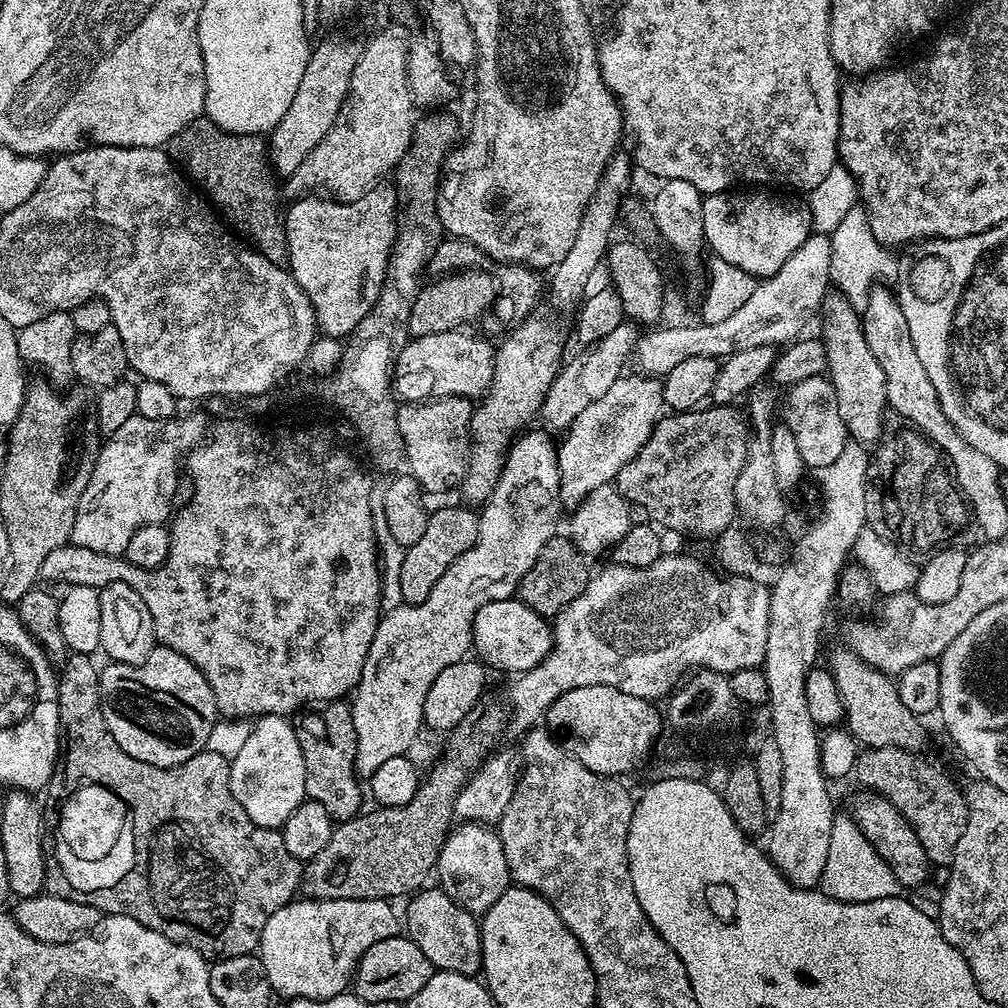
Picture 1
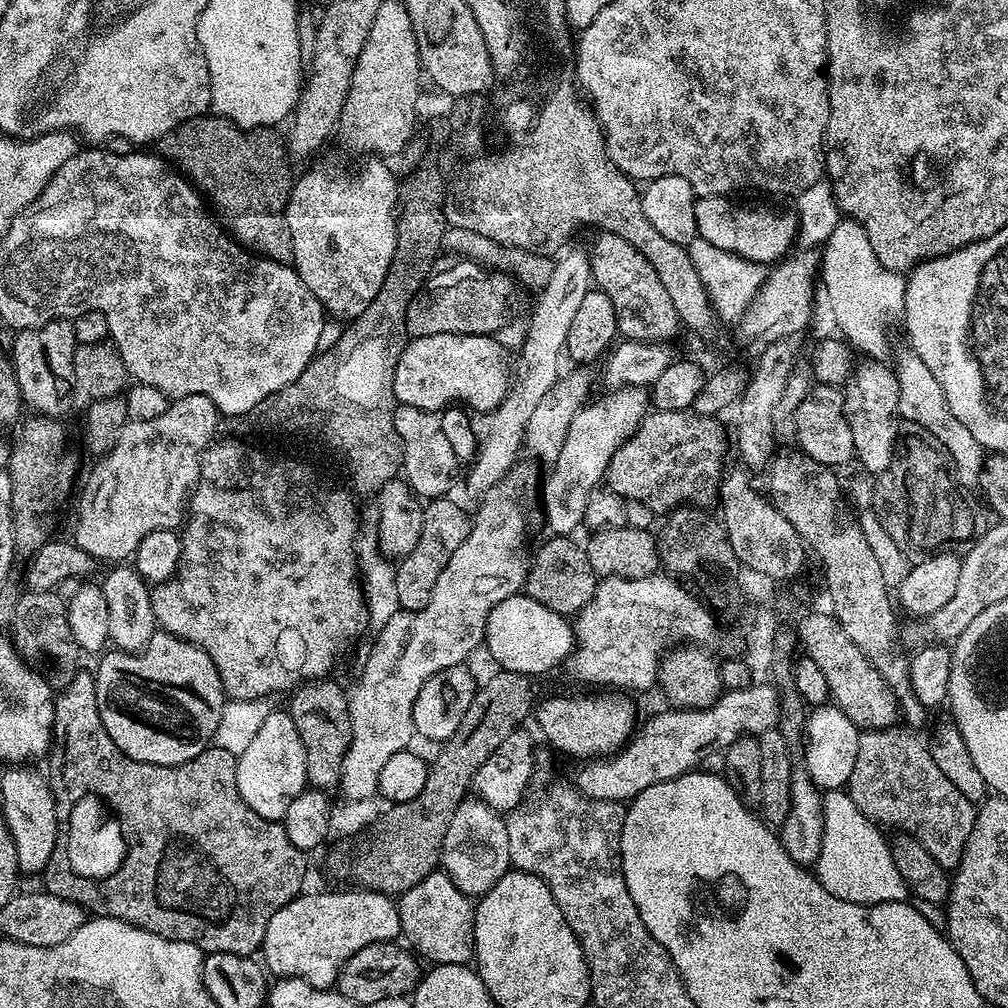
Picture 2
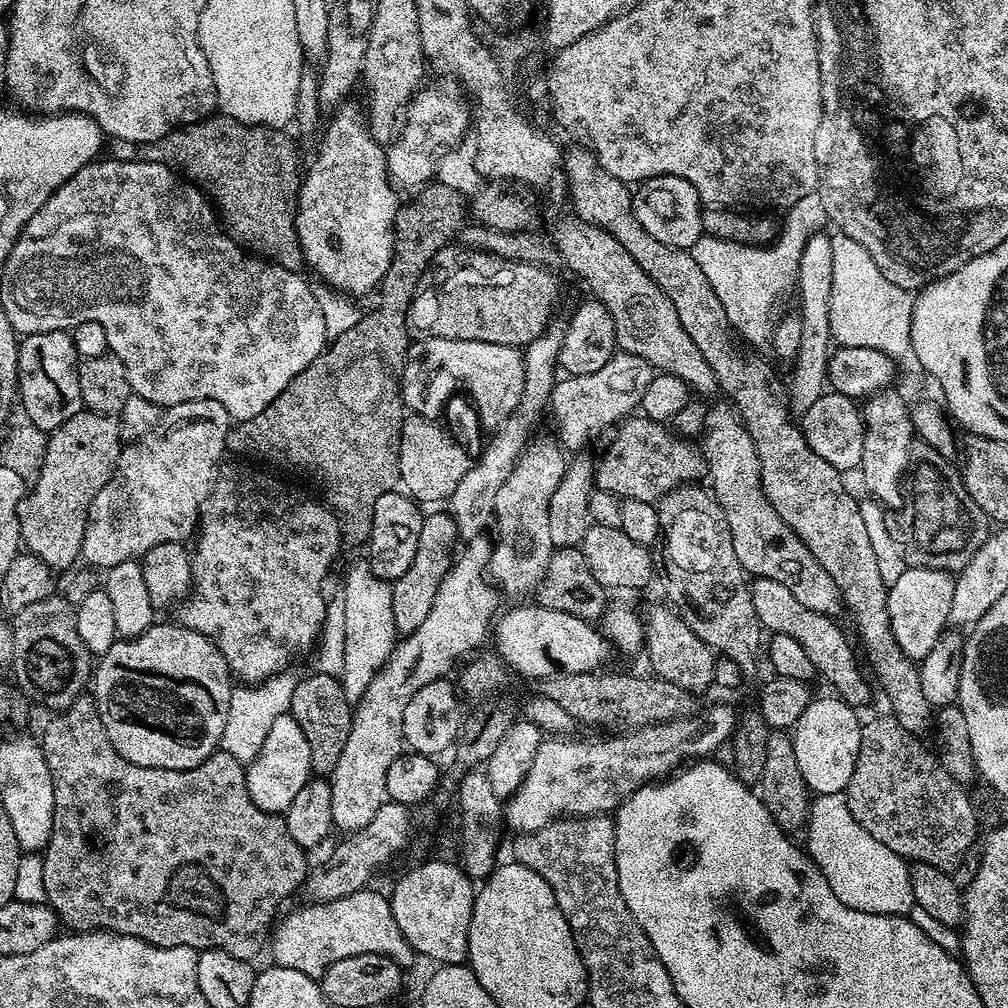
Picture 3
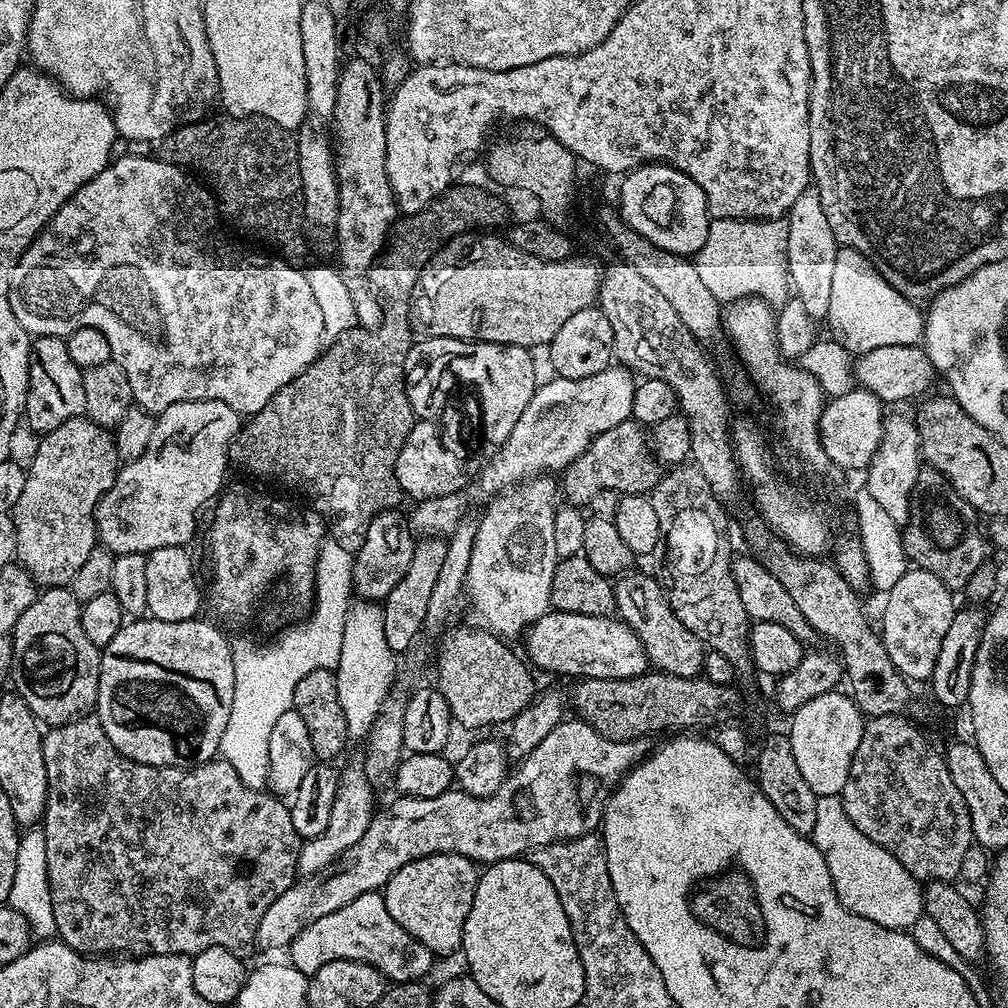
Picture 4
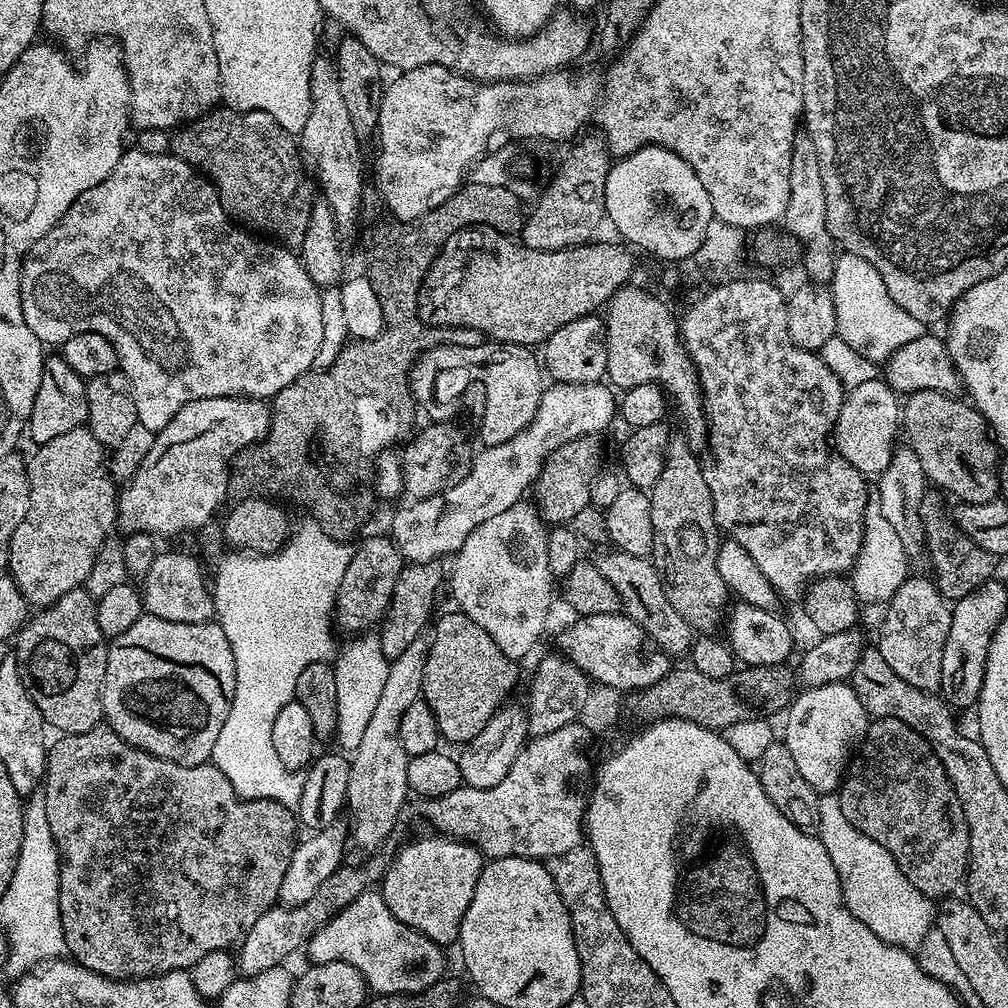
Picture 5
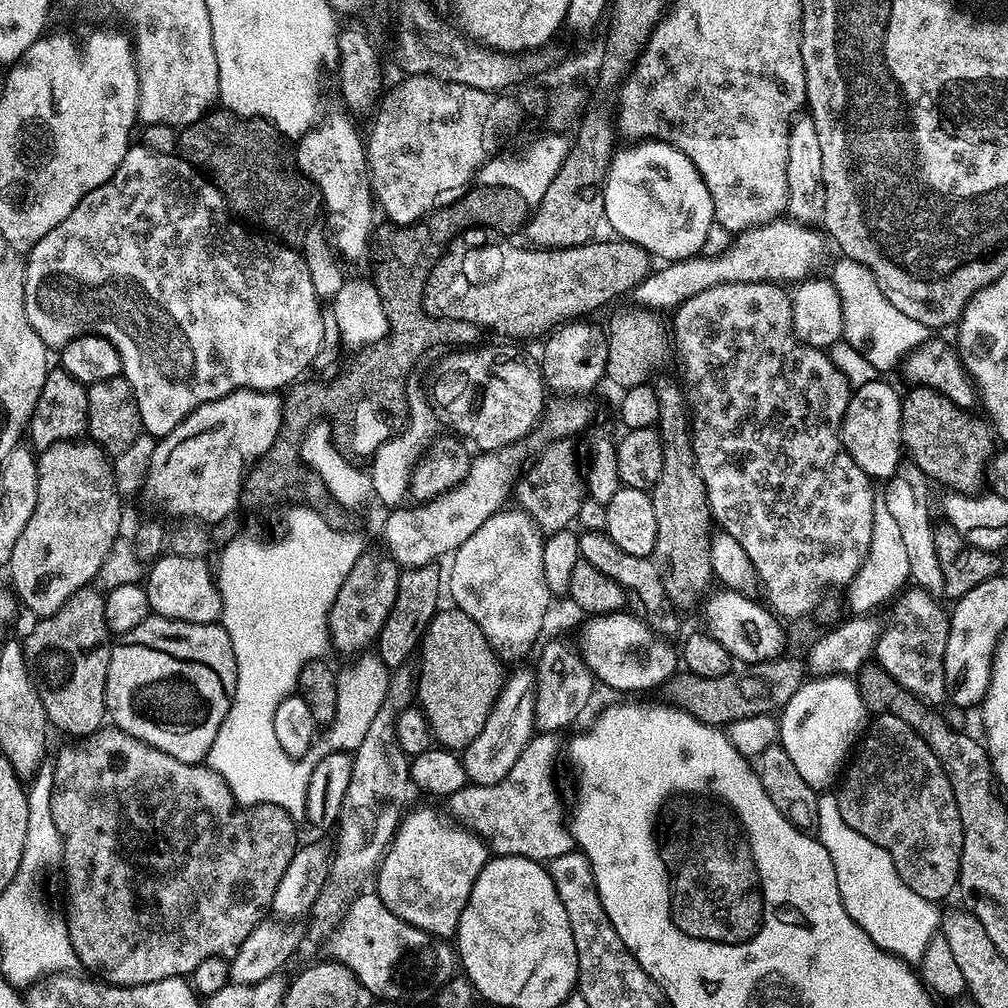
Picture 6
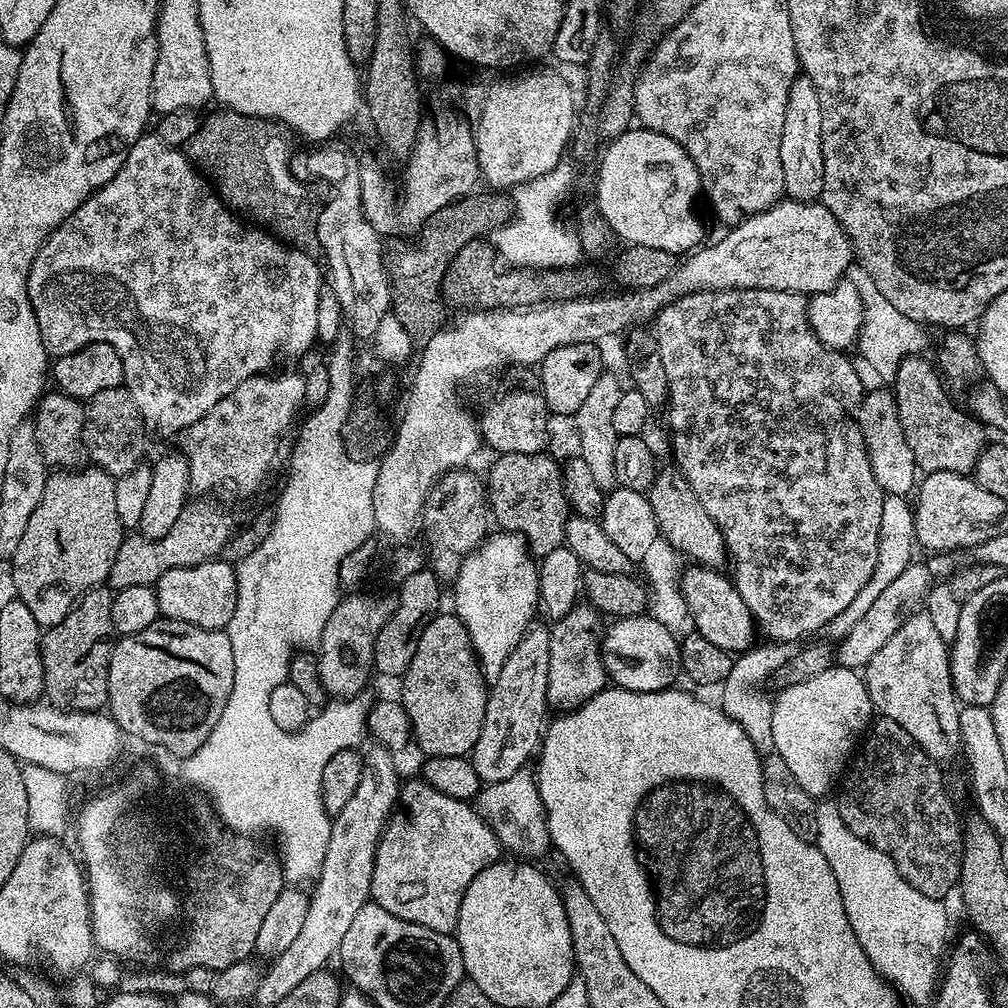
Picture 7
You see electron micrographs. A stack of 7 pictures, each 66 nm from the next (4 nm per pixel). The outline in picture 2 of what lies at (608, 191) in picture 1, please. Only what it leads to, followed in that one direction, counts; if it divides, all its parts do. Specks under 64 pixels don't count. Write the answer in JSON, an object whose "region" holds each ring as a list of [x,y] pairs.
{"region":[[[567,252],[555,261],[550,282],[546,282],[546,286],[535,297],[536,309],[528,324],[528,337],[520,348],[518,360],[515,359],[514,362],[514,381],[509,396],[493,412],[472,414],[470,428],[478,440],[478,458],[468,472],[466,488],[474,494],[487,494],[498,482],[504,480],[505,474],[519,461],[518,454],[521,455],[523,451],[526,424],[530,422],[538,402],[546,398],[546,394],[562,375],[561,369],[556,367],[560,364],[560,356],[562,360],[568,347],[574,314],[578,311],[582,298],[586,298],[586,294],[594,288],[589,253]]]}

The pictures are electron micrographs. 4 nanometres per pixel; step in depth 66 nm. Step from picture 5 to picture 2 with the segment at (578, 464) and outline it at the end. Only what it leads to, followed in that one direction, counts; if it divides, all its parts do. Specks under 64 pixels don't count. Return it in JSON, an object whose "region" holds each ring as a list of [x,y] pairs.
{"region":[[[649,411],[636,432],[610,459],[606,475],[607,491],[626,500],[643,502],[658,514],[668,514],[677,508],[691,506],[697,510],[708,510],[717,503],[720,481],[724,479],[726,465],[724,455],[730,446],[730,436],[724,433],[721,421],[715,416],[699,416],[694,411],[658,412]]]}

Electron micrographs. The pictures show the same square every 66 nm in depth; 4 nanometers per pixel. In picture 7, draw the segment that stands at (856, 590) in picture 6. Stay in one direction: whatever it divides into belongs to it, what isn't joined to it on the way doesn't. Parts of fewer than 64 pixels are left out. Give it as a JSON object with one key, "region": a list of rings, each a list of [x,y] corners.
{"region":[[[885,495],[882,502],[882,526],[878,526],[878,562],[874,562],[874,574],[870,574],[870,580],[866,582],[866,586],[862,586],[862,590],[858,590],[858,598],[854,598],[854,602],[850,602],[850,606],[846,606],[846,610],[842,610],[842,614],[835,616],[823,628],[822,636],[825,641],[835,641],[841,633],[852,628],[854,622],[858,622],[858,618],[862,618],[862,614],[866,614],[866,610],[870,610],[870,606],[882,595],[882,590],[886,590],[886,586],[890,586],[890,582],[894,582],[894,578],[898,578],[898,574],[902,574],[902,570],[906,570],[906,566],[914,563],[912,547],[916,548],[917,544],[915,514],[909,497]]]}

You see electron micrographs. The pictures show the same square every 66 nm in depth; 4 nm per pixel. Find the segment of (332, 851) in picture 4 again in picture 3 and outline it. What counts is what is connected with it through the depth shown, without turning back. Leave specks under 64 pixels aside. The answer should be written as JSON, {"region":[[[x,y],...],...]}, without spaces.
{"region":[[[484,534],[463,545],[464,553],[462,548],[453,559],[446,578],[442,578],[438,594],[434,594],[434,606],[430,606],[430,614],[426,614],[422,624],[409,636],[400,636],[395,641],[388,660],[374,674],[366,692],[355,705],[350,738],[346,738],[346,746],[330,777],[330,814],[333,825],[339,831],[341,828],[344,834],[357,832],[366,826],[374,814],[378,814],[381,806],[389,803],[386,770],[390,770],[390,762],[394,762],[394,758],[405,747],[402,718],[410,698],[414,698],[422,686],[447,677],[448,671],[466,652],[473,653],[476,650],[474,648],[487,636],[489,639],[497,615],[498,597],[497,589],[488,577],[492,546],[493,541]]]}

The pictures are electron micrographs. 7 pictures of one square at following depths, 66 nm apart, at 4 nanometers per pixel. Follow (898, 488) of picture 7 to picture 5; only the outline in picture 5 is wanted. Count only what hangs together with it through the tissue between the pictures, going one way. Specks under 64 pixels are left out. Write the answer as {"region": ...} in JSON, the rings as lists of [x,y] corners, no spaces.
{"region":[[[883,379],[864,380],[856,389],[849,391],[844,398],[844,405],[836,419],[836,429],[832,432],[835,451],[839,452],[850,466],[854,466],[859,472],[864,473],[865,477],[876,478],[881,472],[890,466],[890,458],[898,447],[898,429],[902,424],[902,404],[898,399],[897,393],[892,391],[891,386]]]}

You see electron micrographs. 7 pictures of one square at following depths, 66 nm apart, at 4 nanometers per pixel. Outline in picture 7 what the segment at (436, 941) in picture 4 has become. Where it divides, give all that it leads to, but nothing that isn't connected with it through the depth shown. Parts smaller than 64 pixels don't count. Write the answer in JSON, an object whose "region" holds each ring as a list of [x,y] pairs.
{"region":[[[422,778],[405,779],[400,786],[399,801],[388,817],[388,825],[384,827],[376,847],[370,896],[374,903],[382,906],[382,910],[406,922],[452,934],[456,931],[458,910],[462,910],[466,886],[470,886],[486,866],[497,863],[501,856],[502,849],[494,830],[476,813],[469,801],[446,798],[446,794],[438,794],[438,790]]]}

